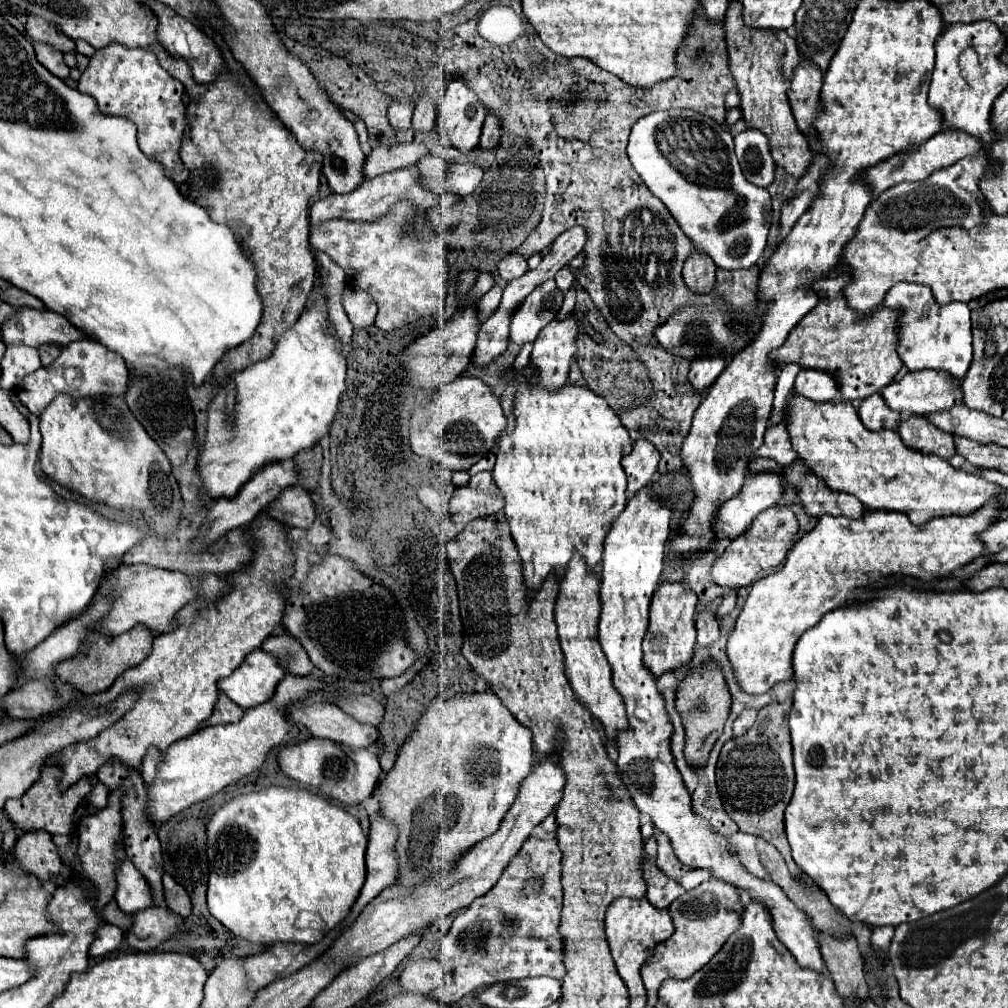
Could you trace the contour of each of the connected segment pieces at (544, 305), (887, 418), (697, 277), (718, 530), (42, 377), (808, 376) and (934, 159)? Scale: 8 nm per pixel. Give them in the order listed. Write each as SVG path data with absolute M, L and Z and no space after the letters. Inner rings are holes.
M545 281L535 291L519 303L519 309L511 315L511 333L509 341L517 345L533 343L539 331L555 319L563 305L563 295L557 289L555 281Z
M875 393L875 395L861 401L859 419L869 431L881 431L881 429L897 431L897 425L901 421L899 413L889 409L879 393Z
M693 247L683 267L683 279L693 293L709 293L715 283L715 271L717 267L711 257L707 257L707 253L699 253L699 249Z
M749 473L739 495L723 503L717 513L713 525L713 533L717 535L717 539L735 539L737 535L745 533L757 513L773 507L781 499L783 483L785 477L777 473Z
M85 339L85 341L75 341L75 343L67 345L51 365L41 367L35 373L27 375L17 385L15 393L19 395L21 403L33 415L41 415L41 411L59 393L65 393L65 395L75 397L75 399L95 397L95 395L123 397L125 391L127 391L127 381L129 381L129 369L125 365L125 361L117 353L111 353L105 345L99 345L93 339Z
M803 369L795 379L793 395L801 395L817 403L827 403L839 395L839 387L833 375L817 369Z
M943 129L939 131L937 135L933 135L927 143L911 149L909 153L903 153L899 157L891 157L889 161L883 161L871 169L867 169L867 181L873 189L873 197L881 195L885 189L893 187L895 183L901 183L901 181L923 181L925 177L929 177L933 171L937 169L943 169L943 167L949 167L953 163L957 163L959 159L963 157L971 157L971 155L977 155L981 149L985 149L979 139L975 137L969 137L967 133L963 131L955 131L955 129Z

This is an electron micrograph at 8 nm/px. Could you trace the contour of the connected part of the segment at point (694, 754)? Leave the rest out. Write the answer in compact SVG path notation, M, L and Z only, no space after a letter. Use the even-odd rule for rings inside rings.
M707 665L699 671L695 671L693 675L685 677L677 689L677 697L675 697L675 707L681 715L681 723L685 729L685 761L687 765L699 769L703 765L707 765L707 757L715 745L715 741L721 737L723 733L723 725L729 717L729 709L731 709L731 695L729 689L725 685L723 673L719 671L717 665Z

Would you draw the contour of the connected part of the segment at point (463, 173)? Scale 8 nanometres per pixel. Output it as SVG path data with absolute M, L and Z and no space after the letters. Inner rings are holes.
M433 153L419 159L415 167L419 169L419 181L431 193L459 193L459 197L465 197L483 177L483 169L473 163L447 163L443 171L442 158Z

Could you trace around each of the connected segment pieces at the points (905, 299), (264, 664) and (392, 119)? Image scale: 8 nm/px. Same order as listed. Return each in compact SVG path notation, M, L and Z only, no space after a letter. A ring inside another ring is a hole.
M899 283L885 296L884 305L891 309L899 309L901 315L897 319L897 353L901 361L909 367L909 371L921 369L941 369L947 371L955 379L963 379L971 361L971 319L969 307L963 303L947 303L939 305L927 285Z
M255 649L229 677L219 681L219 689L237 705L249 709L269 701L283 677L285 669L275 657L263 653L263 649Z
M395 99L389 107L389 125L397 131L405 131L411 127L411 115L413 115L413 101L411 99Z

